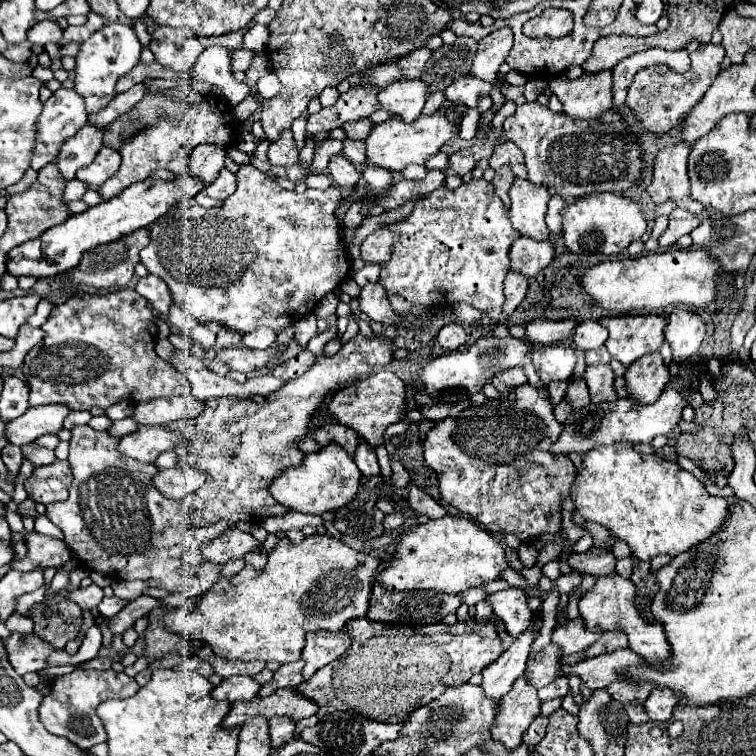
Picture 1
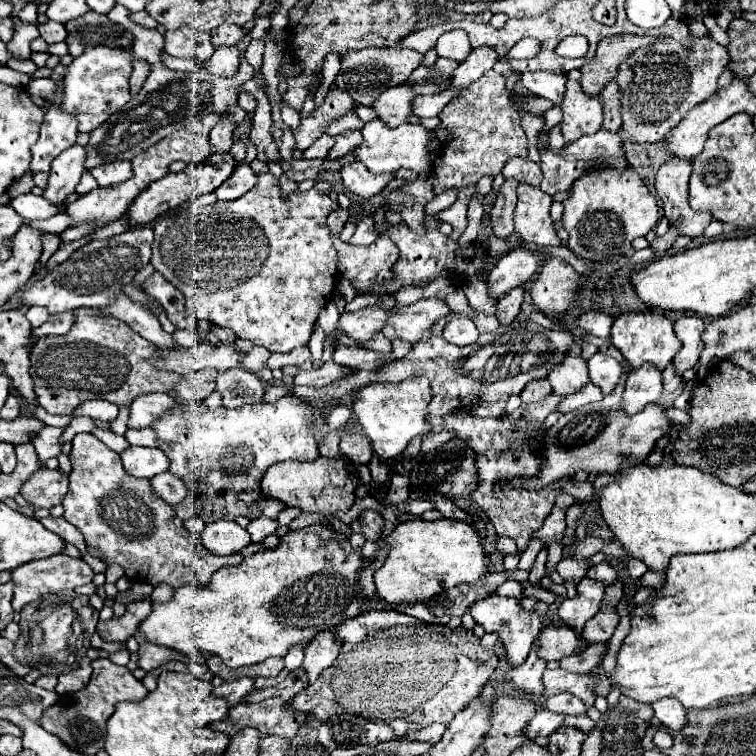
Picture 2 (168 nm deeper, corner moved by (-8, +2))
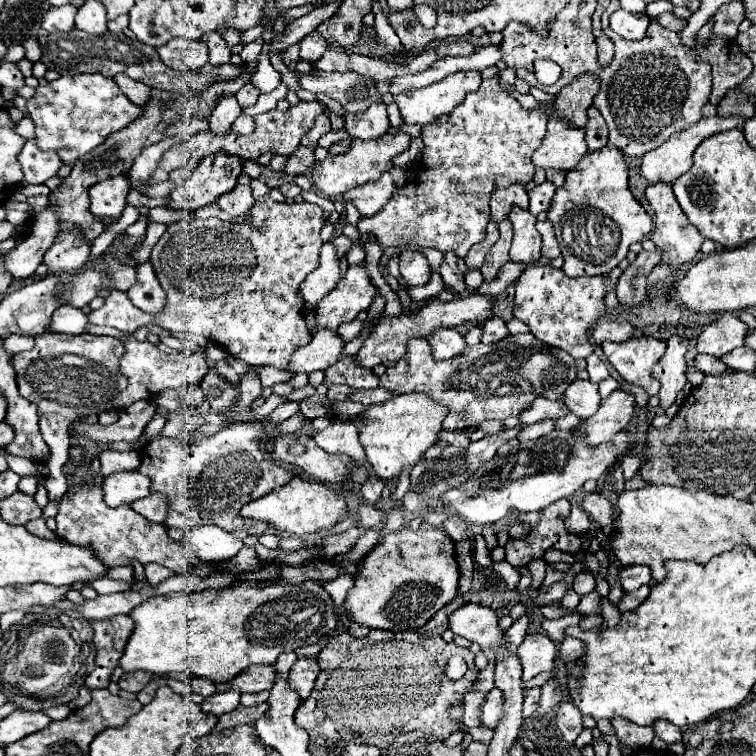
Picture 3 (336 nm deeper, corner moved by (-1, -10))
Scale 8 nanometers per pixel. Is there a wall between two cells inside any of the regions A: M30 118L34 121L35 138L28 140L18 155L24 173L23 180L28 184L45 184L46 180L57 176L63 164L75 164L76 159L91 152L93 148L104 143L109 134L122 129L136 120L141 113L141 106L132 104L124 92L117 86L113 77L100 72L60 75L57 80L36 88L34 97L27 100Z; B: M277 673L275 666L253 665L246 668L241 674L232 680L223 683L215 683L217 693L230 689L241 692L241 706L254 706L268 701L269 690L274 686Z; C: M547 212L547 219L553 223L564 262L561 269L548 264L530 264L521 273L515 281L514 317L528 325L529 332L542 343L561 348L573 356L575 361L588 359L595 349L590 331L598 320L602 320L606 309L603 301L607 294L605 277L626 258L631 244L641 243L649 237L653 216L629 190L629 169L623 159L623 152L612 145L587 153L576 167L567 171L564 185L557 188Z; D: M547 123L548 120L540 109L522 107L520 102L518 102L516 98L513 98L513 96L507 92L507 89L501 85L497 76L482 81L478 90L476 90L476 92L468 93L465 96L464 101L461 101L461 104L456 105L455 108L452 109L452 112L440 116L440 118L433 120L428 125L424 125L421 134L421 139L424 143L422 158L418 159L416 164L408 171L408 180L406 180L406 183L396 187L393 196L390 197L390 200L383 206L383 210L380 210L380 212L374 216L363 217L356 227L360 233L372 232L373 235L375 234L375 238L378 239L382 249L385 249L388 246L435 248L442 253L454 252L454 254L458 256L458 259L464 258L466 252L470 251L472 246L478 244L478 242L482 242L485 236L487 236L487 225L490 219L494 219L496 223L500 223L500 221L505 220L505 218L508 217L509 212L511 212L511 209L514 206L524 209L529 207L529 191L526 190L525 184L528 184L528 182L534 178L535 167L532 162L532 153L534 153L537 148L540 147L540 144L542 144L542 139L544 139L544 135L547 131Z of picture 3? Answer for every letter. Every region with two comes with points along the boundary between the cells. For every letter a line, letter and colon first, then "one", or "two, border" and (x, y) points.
A: two, border (35, 137), (41, 149), (53, 150), (63, 163)
B: two, border (268, 691), (263, 689), (258, 692), (241, 693)
C: two, border (560, 269), (570, 277), (605, 276)
D: two, border (524, 185), (517, 182), (497, 188), (490, 195), (488, 204), (491, 218)

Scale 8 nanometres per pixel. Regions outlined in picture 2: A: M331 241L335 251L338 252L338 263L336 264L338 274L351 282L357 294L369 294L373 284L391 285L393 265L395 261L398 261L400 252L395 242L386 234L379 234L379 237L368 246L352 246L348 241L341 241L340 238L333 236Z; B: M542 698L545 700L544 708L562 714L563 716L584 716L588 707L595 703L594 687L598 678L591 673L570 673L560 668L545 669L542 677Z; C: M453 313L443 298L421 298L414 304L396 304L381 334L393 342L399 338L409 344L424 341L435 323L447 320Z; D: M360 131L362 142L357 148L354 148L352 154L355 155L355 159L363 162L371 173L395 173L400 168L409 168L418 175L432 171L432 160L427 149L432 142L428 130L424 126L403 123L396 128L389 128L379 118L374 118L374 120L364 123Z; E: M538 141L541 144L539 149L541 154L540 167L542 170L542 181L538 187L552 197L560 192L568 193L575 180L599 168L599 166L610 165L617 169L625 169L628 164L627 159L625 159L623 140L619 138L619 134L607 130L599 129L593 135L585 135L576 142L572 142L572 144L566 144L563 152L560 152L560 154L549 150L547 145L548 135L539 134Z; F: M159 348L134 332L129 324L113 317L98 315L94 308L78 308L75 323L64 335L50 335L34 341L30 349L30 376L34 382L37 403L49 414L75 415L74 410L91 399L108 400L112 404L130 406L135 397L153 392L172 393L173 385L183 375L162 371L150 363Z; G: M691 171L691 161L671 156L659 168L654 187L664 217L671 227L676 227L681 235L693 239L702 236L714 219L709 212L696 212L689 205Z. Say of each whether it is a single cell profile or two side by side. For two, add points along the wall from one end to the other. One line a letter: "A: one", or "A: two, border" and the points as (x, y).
A: one
B: two, border (545, 700), (548, 696), (555, 693), (569, 692), (576, 695), (586, 708)
C: one
D: one
E: one
F: one
G: one

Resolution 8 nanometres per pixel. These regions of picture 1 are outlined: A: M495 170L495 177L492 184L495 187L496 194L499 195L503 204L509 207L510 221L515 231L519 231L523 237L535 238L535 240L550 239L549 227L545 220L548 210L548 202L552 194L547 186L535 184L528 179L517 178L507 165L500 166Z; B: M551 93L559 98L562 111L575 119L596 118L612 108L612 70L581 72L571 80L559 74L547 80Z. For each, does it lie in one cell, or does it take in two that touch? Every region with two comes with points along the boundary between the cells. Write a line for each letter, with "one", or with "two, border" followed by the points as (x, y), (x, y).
A: two, border (515, 176), (508, 189), (509, 207)
B: one

